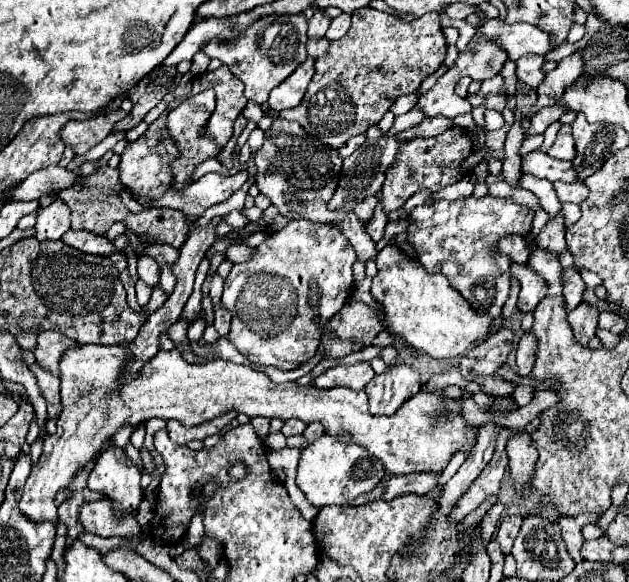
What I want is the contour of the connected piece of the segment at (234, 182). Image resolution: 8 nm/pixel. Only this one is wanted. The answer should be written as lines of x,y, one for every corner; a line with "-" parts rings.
238,172
236,176
222,176
222,174
206,174
200,180
188,184
186,188
170,188
162,198
148,200
148,198
138,198
132,194
142,206
148,208
174,208
180,210
186,218
196,222
204,210
208,210
214,204
220,204
228,200
242,184
248,180
248,172

